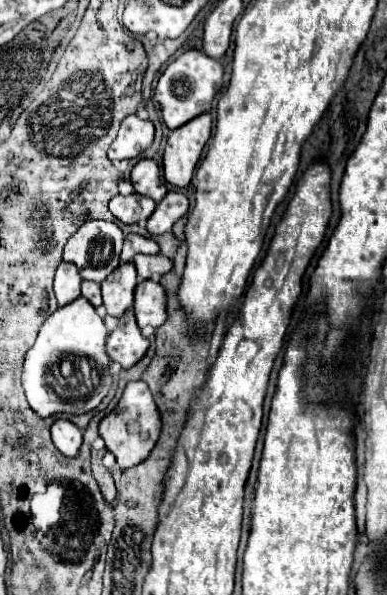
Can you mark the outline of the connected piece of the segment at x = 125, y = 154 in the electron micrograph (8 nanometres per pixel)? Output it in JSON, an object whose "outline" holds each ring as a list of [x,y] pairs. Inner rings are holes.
{"outline":[[[127,116],[121,122],[119,134],[109,148],[111,160],[125,160],[143,154],[153,144],[153,124],[137,116]]]}

